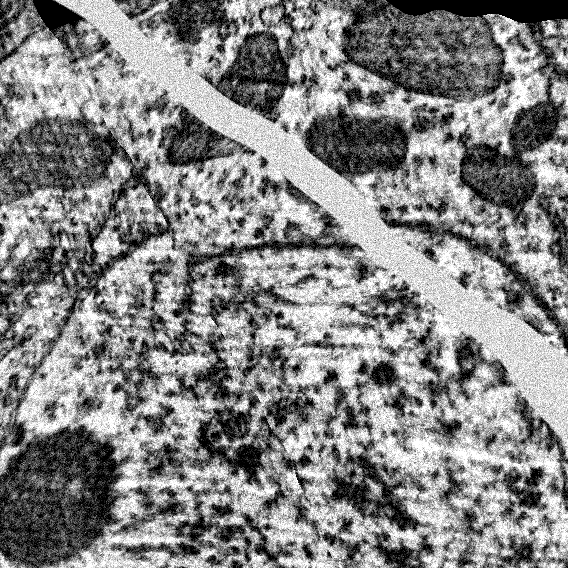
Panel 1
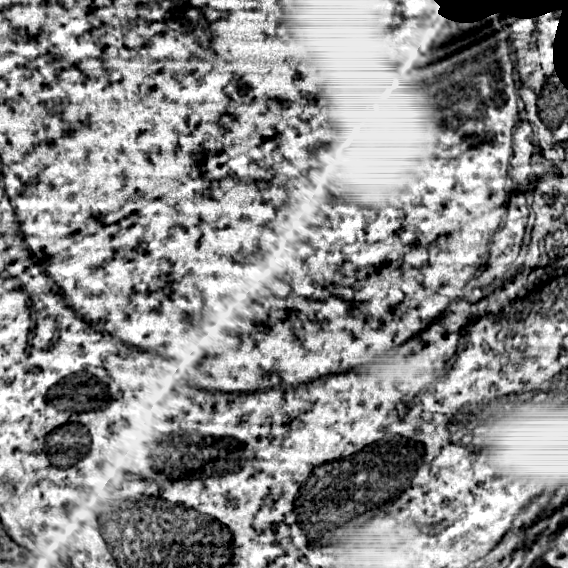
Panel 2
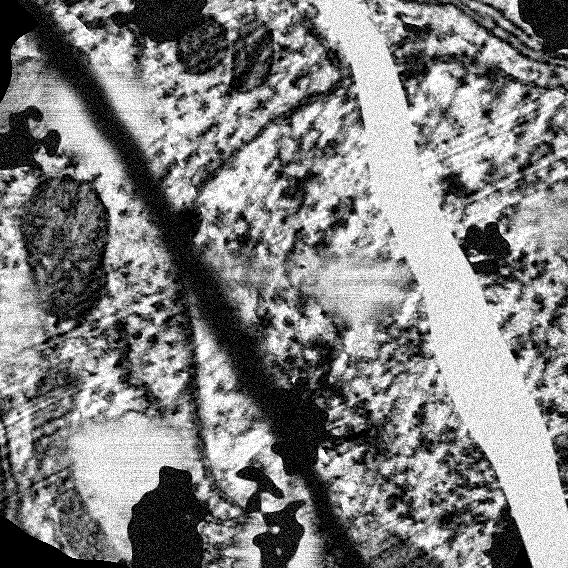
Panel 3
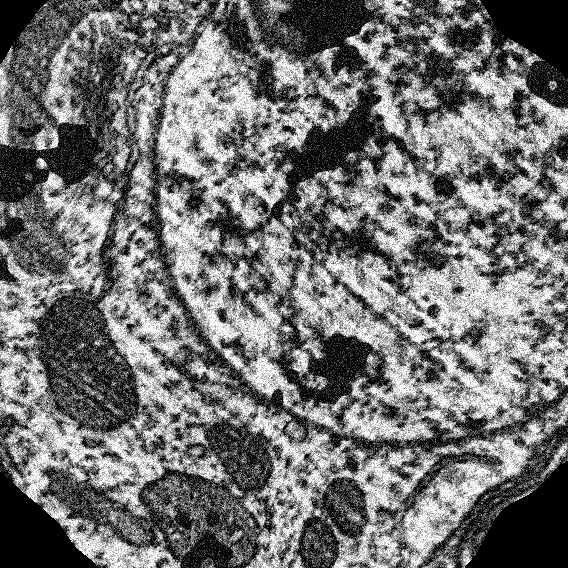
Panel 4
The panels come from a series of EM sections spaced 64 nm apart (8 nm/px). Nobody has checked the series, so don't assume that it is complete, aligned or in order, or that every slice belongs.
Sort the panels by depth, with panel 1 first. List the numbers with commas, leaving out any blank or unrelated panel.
1, 2, 4, 3

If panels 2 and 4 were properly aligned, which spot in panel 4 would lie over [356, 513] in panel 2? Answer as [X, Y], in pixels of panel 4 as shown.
[69, 377]

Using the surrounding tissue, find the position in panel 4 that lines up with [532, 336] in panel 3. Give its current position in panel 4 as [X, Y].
[488, 179]

